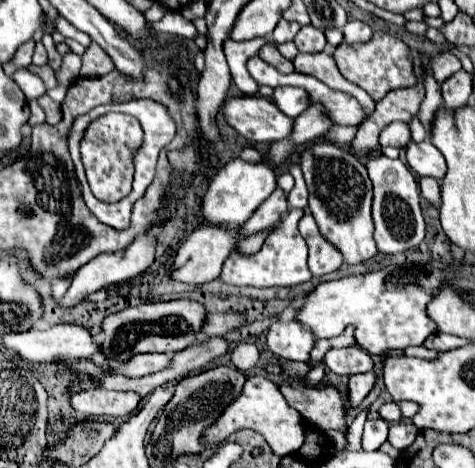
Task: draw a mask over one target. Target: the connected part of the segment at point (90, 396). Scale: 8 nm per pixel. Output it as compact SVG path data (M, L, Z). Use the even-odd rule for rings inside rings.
M83 390L71 396L71 406L81 416L127 416L139 406L135 392L113 392L113 390Z

